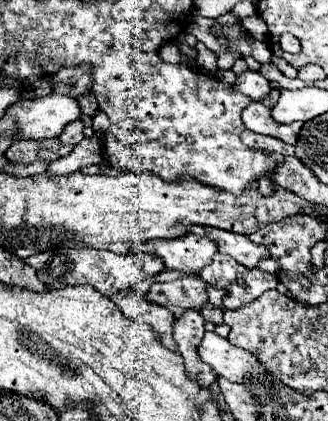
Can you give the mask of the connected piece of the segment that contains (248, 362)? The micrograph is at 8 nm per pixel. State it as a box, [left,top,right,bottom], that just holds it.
[198,332,270,382]

